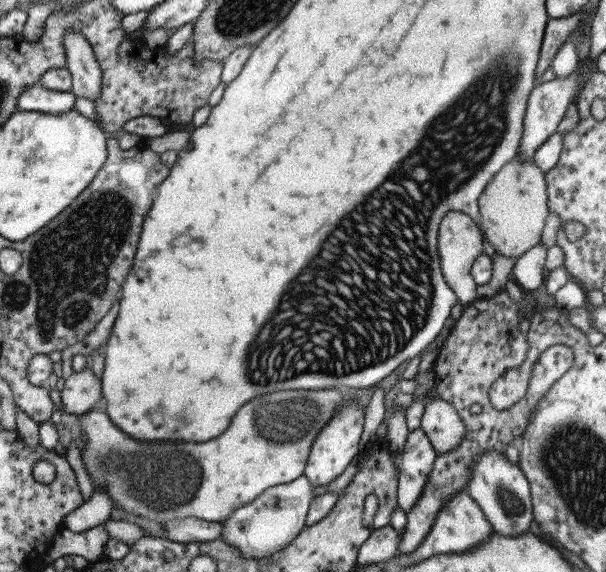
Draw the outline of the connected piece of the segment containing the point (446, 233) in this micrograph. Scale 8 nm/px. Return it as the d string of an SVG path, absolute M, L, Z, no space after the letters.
M449 211L441 218L437 230L437 252L440 271L445 285L457 296L459 303L468 303L476 298L476 285L470 275L470 268L475 258L483 254L482 231L479 222L461 211Z

